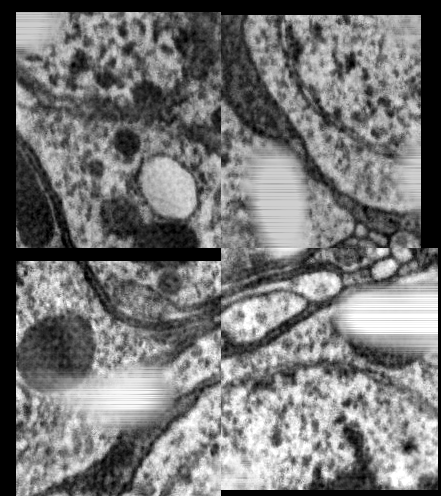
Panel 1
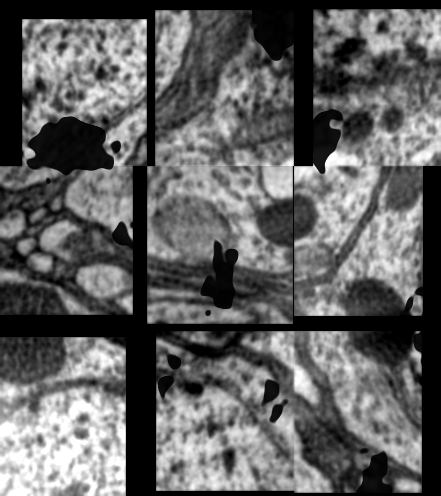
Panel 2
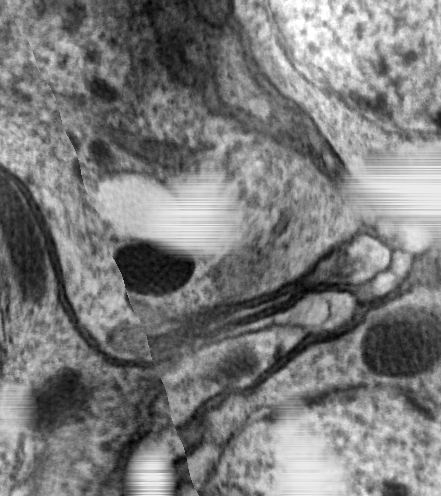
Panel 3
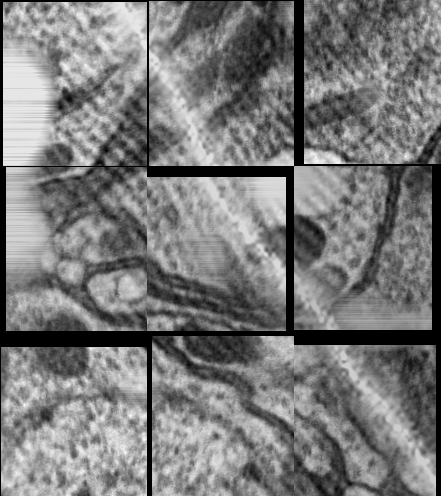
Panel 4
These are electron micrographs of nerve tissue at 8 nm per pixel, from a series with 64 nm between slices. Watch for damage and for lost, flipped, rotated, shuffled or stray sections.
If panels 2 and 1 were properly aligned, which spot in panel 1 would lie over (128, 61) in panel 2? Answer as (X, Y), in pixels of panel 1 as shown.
(320, 50)

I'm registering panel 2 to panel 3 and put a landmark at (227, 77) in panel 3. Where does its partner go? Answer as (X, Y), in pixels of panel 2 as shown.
(204, 77)

